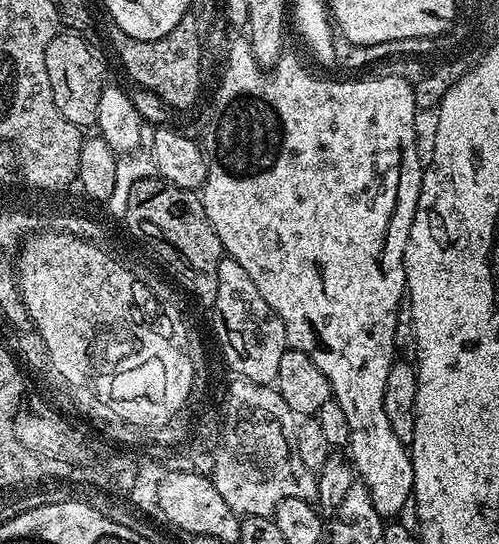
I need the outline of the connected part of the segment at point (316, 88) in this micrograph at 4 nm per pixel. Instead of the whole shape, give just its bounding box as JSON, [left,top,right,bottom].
[199,40,423,520]

